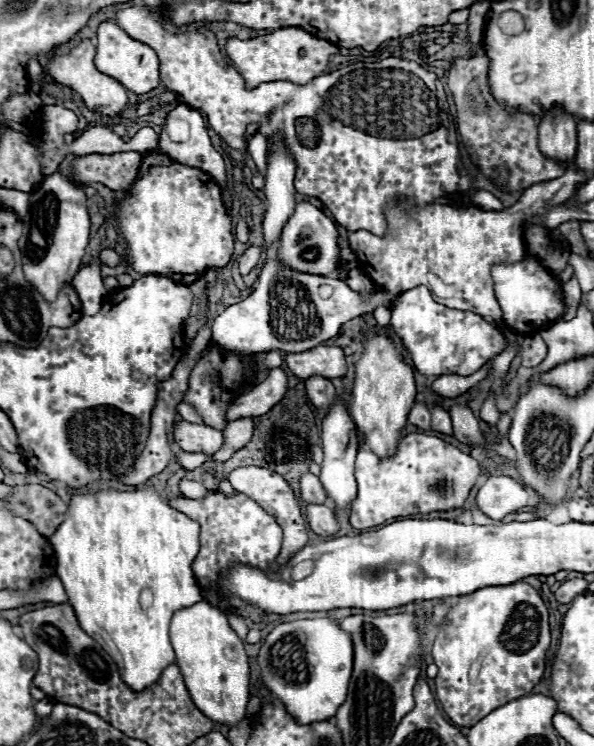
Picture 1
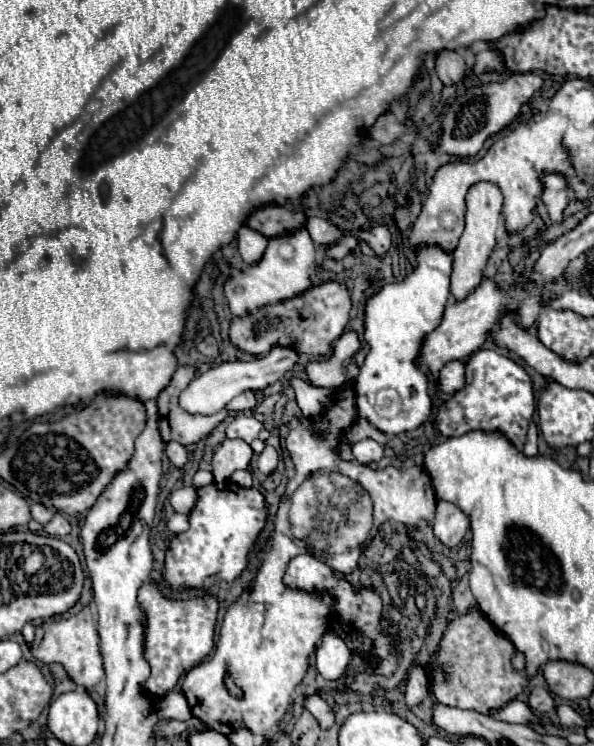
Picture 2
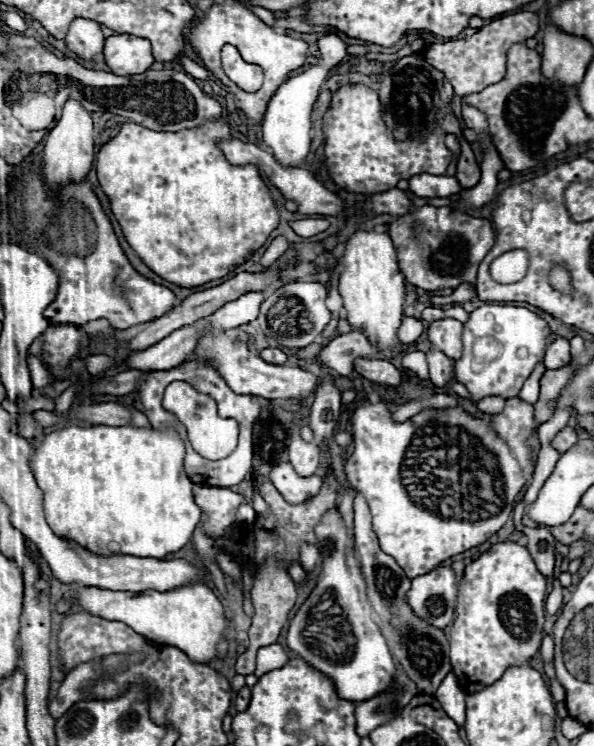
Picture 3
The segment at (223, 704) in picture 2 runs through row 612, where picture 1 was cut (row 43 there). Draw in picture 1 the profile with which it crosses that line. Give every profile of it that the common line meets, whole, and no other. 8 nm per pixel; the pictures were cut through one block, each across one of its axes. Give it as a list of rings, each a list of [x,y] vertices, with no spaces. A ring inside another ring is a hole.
[[[282,28],[266,36],[256,36],[250,40],[238,40],[228,38],[226,42],[226,54],[234,62],[236,70],[246,82],[246,88],[252,90],[254,86],[262,82],[276,82],[276,80],[288,80],[294,84],[308,84],[310,80],[324,74],[330,56],[338,48],[326,40],[314,38],[312,34],[306,34],[302,28]]]

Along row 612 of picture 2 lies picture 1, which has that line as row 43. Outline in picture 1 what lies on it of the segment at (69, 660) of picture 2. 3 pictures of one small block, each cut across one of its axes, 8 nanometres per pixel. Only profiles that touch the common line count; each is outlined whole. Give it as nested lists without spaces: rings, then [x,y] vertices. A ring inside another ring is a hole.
[[[82,38],[68,52],[54,54],[54,56],[48,58],[48,74],[56,82],[60,82],[60,84],[64,84],[64,86],[68,86],[72,90],[76,90],[90,110],[96,110],[102,116],[116,116],[116,114],[120,114],[128,106],[126,88],[116,78],[106,76],[106,74],[102,74],[102,72],[96,70],[96,66],[94,66],[94,54],[96,54],[96,46],[90,42],[90,38]]]

